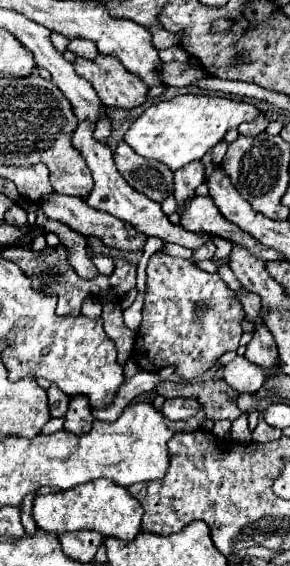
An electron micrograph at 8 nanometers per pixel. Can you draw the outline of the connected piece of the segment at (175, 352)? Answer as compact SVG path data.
M162 251L154 253L146 267L148 273L148 293L142 309L142 325L136 333L136 343L132 351L132 359L142 369L162 369L166 365L176 365L182 381L194 381L200 373L216 365L216 359L226 351L236 351L242 335L240 321L244 319L244 311L236 293L226 287L218 273L208 273L196 267L192 261L182 257L172 257Z

